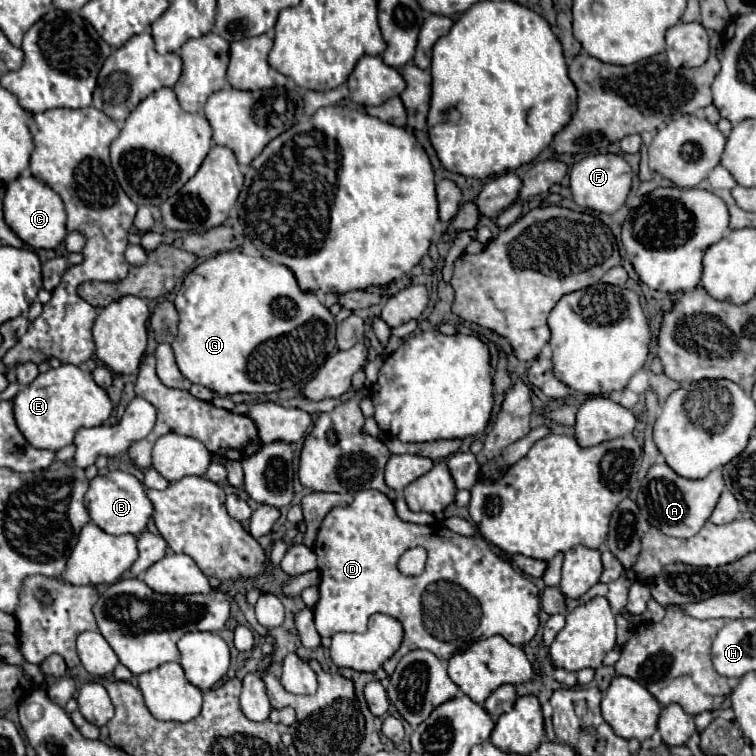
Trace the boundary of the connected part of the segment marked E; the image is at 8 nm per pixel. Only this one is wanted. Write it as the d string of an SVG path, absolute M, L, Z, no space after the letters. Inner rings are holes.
M61 365L39 373L33 383L23 387L13 399L13 411L19 431L37 449L57 451L71 445L81 427L103 425L113 411L107 393L93 381L91 373L81 371L77 365Z

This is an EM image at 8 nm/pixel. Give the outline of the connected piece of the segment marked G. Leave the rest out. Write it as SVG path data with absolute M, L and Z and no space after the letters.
M247 239L241 247L199 263L175 295L179 311L179 333L173 341L177 367L197 385L219 395L233 393L273 393L303 383L315 375L335 349L335 317L313 293L303 293L291 269L271 263Z

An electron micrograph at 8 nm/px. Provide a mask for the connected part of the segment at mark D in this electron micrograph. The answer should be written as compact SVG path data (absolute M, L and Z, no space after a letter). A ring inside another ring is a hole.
M379 491L357 493L353 503L345 507L335 507L323 519L317 541L315 555L319 565L319 601L315 605L315 627L321 637L333 637L339 631L363 633L367 619L373 613L385 613L395 617L403 629L405 637L399 651L383 663L387 675L393 673L395 665L403 655L415 649L427 649L435 653L441 661L447 661L453 653L469 649L475 641L491 635L505 637L511 645L523 645L531 641L539 629L539 591L523 573L511 567L497 551L481 537L463 537L449 531L443 525L415 525L405 523L397 517L391 499ZM411 547L423 547L427 551L427 565L421 575L407 577L399 571L399 557Z

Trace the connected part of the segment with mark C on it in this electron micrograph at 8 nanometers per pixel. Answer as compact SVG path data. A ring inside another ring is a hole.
M29 171L21 173L19 179L7 185L3 213L7 225L21 237L23 243L27 243L33 249L55 249L67 235L67 213L61 197L49 185L43 185L41 181L31 177Z

